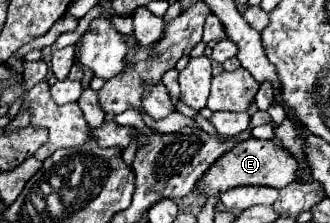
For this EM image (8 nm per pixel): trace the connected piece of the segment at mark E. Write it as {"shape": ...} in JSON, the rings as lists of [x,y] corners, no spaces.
{"shape":[[[250,137],[246,141],[240,141],[228,153],[224,153],[208,169],[208,173],[198,181],[198,185],[206,197],[210,197],[210,195],[218,197],[220,193],[224,193],[232,187],[238,187],[238,185],[266,185],[266,187],[282,189],[282,187],[298,181],[298,167],[300,167],[300,163],[282,145],[278,145],[274,141],[260,141],[260,139]]]}

